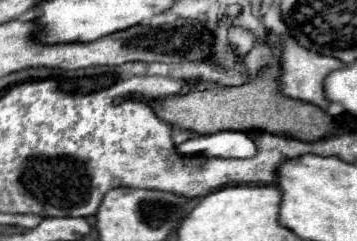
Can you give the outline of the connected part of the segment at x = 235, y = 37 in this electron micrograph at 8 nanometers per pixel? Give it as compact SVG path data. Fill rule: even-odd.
M232 26L230 32L228 32L228 36L230 36L232 46L234 46L238 52L242 52L242 54L250 52L250 48L252 48L254 42L256 42L256 36L254 36L250 30L244 30L244 28L238 28L238 26Z

